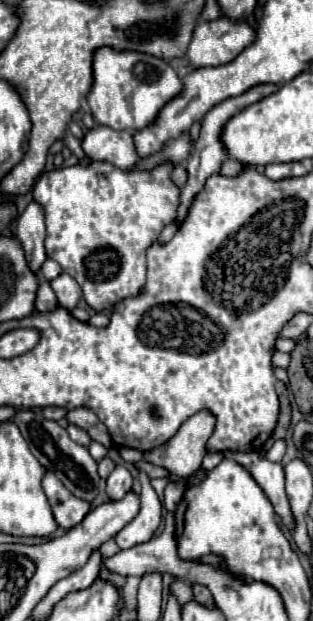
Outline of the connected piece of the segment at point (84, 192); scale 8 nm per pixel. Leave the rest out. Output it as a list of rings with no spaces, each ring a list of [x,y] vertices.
[[[91,163],[87,167],[83,165],[75,165],[75,167],[61,167],[61,169],[53,169],[49,173],[43,173],[37,181],[35,181],[35,187],[33,187],[33,201],[37,201],[43,211],[45,211],[45,227],[47,227],[47,237],[45,237],[45,251],[47,251],[47,257],[57,261],[63,269],[63,273],[71,275],[79,287],[83,289],[83,297],[85,301],[89,303],[91,309],[95,311],[107,311],[111,309],[115,303],[127,299],[127,297],[137,297],[145,285],[145,251],[149,245],[153,245],[153,241],[159,237],[161,229],[169,223],[173,223],[175,219],[175,211],[177,211],[177,185],[171,181],[169,173],[171,173],[173,165],[165,165],[165,169],[153,169],[153,173],[121,173],[121,169],[117,169],[115,165],[109,165],[109,163]]]

